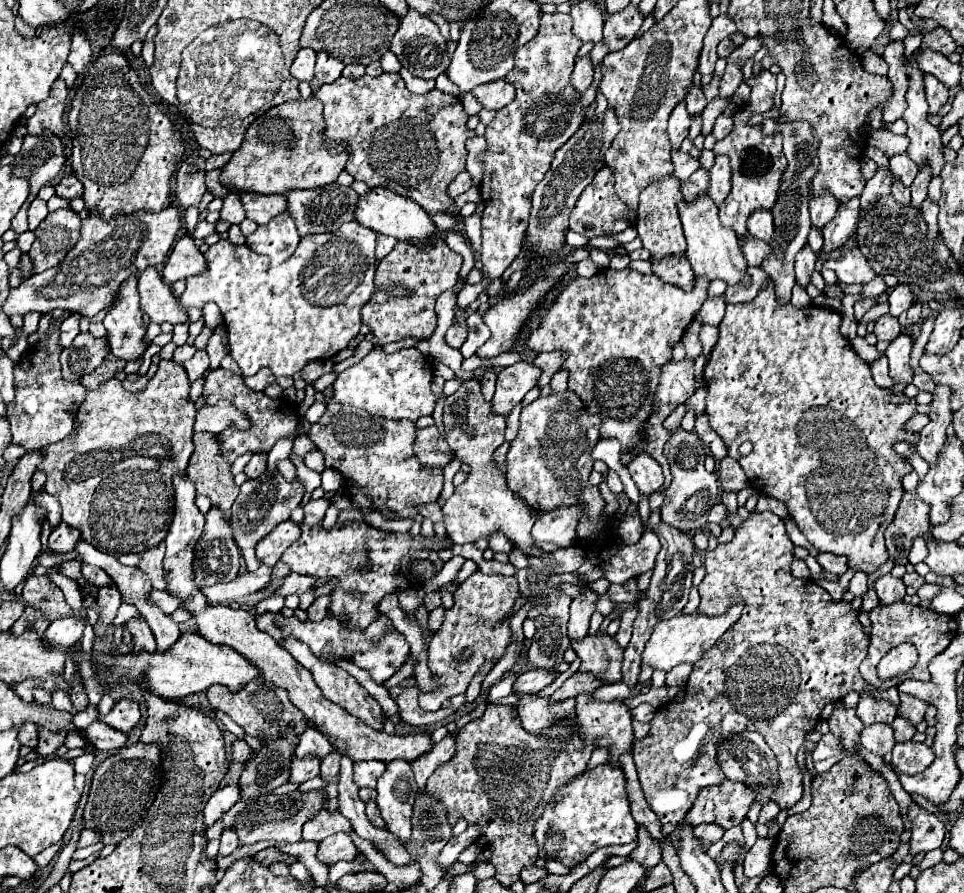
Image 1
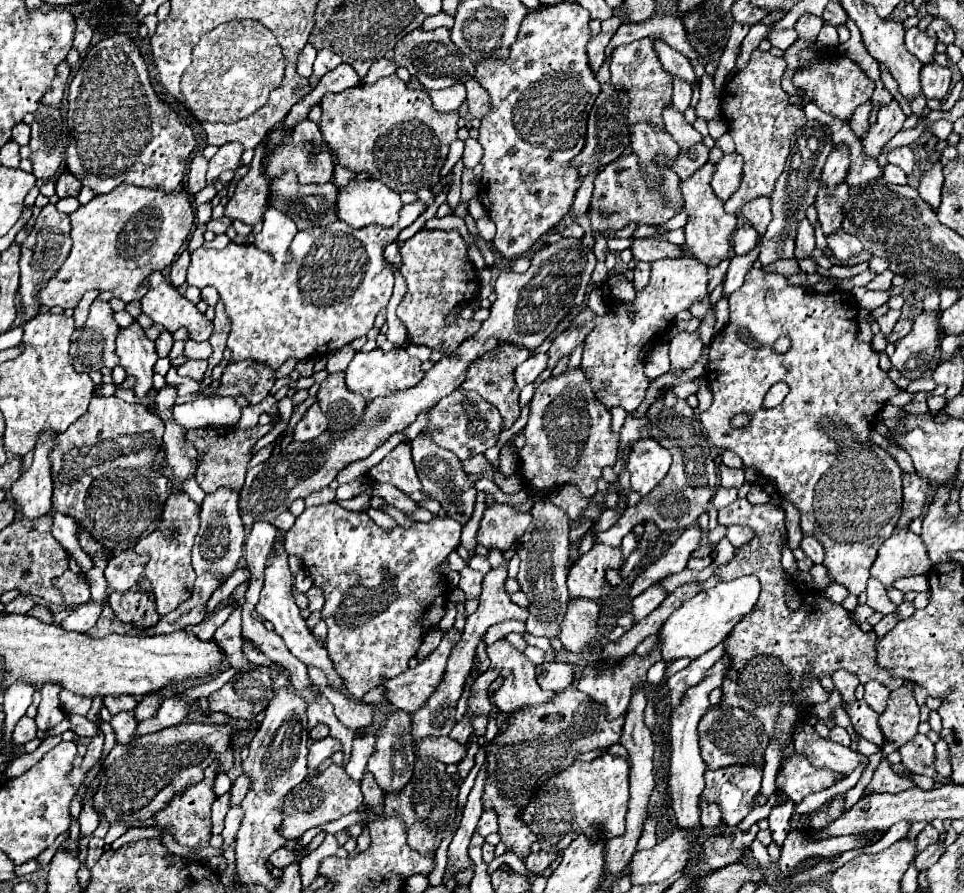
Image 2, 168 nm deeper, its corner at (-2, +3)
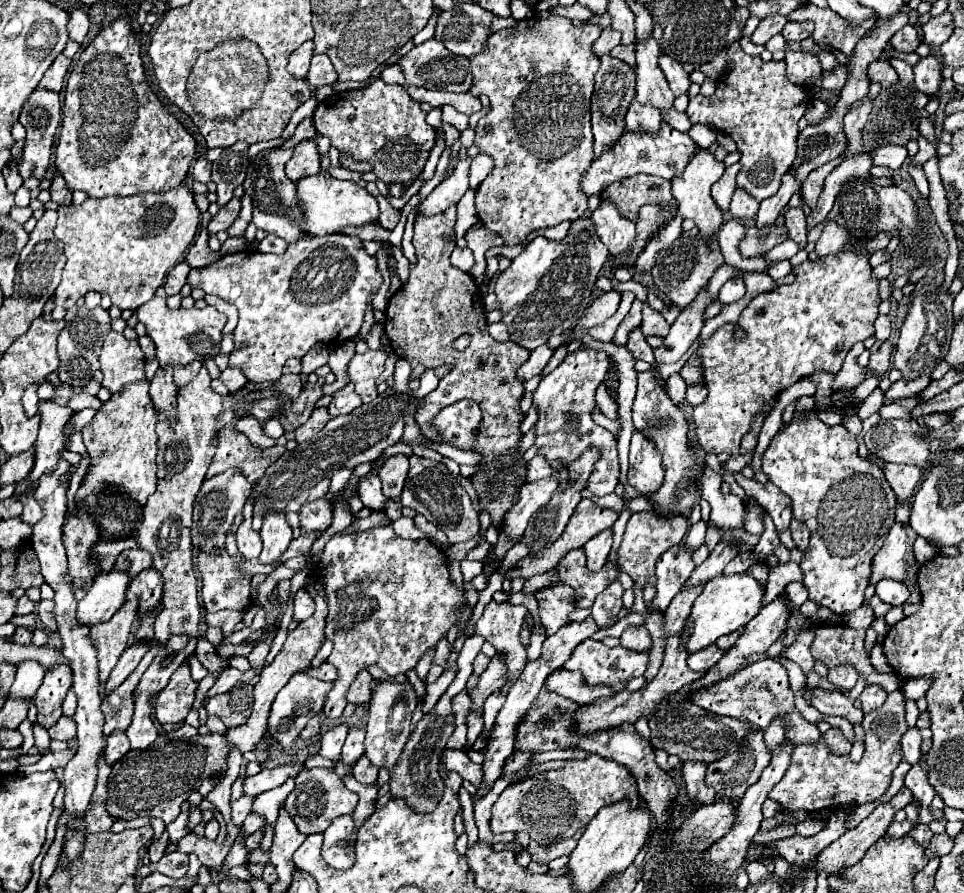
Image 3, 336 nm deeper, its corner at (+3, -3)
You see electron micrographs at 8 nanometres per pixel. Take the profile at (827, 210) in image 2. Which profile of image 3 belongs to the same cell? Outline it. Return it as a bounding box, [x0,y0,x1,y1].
[802,158,844,208]

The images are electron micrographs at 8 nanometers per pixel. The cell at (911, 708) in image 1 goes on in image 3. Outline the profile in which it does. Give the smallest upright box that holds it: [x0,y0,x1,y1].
[770,690,908,814]

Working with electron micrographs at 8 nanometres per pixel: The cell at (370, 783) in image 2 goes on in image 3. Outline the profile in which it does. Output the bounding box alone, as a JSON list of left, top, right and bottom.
[354,756,378,784]

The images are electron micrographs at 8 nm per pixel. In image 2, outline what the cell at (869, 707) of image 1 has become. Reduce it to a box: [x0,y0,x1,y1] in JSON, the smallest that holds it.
[863,682,889,714]

